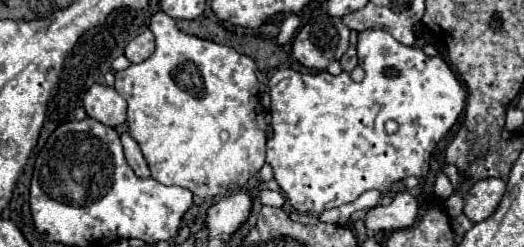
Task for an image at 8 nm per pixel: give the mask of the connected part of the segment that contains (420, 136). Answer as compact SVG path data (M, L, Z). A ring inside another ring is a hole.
M367 30L359 34L357 58L365 70L365 78L359 84L347 72L331 76L329 72L303 74L279 70L269 80L273 136L267 142L267 162L273 166L281 192L297 212L321 214L357 200L367 190L385 194L393 182L407 176L425 176L433 148L453 128L465 108L467 92L453 68L439 54L427 56L421 48L403 46L385 30ZM387 66L397 68L399 76L387 78ZM387 122L395 122L397 130L389 132Z

